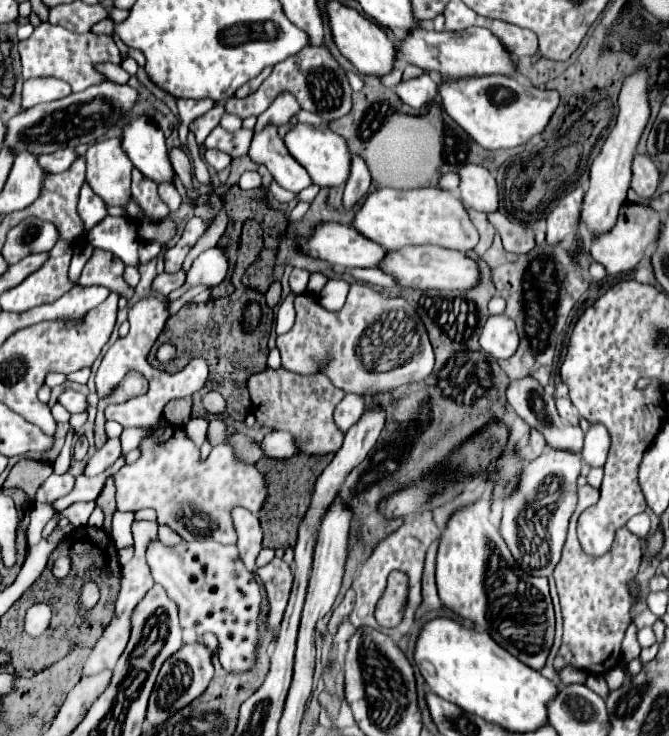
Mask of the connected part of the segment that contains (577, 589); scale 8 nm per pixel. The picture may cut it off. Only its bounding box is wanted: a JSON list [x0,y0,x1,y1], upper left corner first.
[555,484,641,674]

